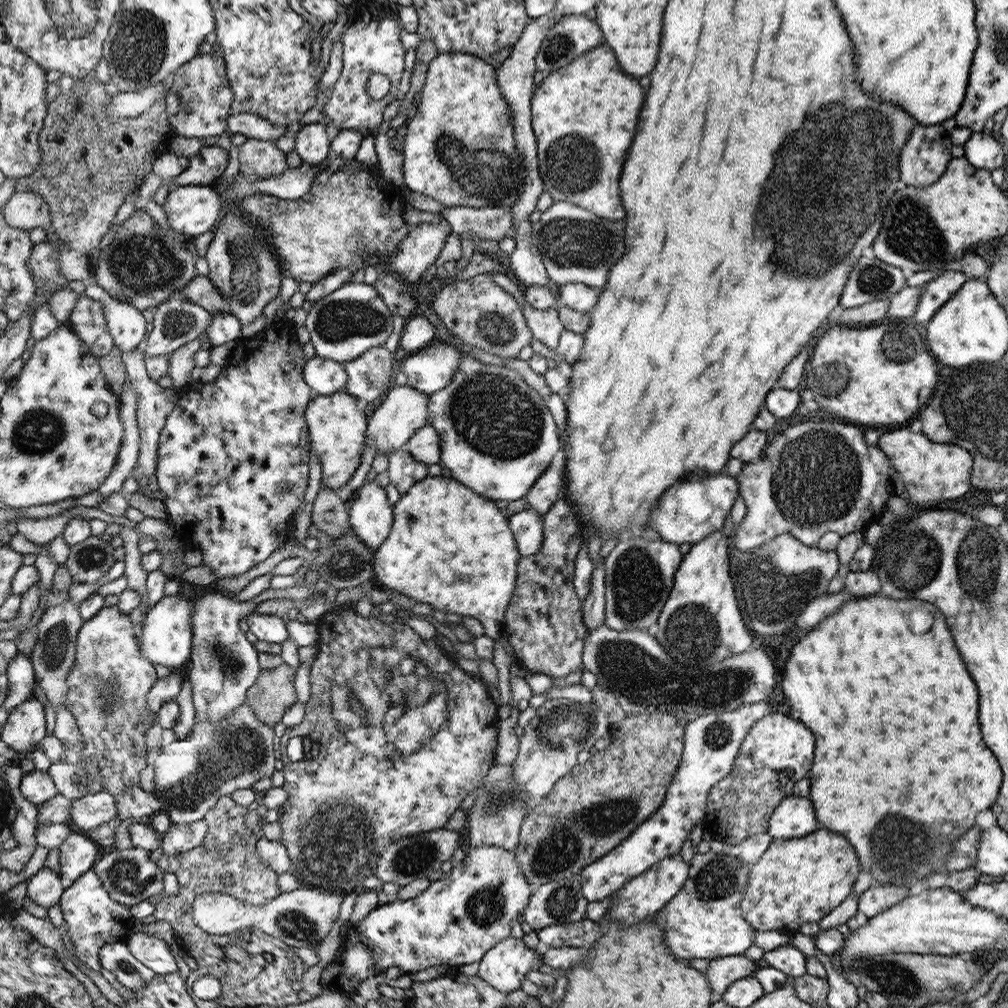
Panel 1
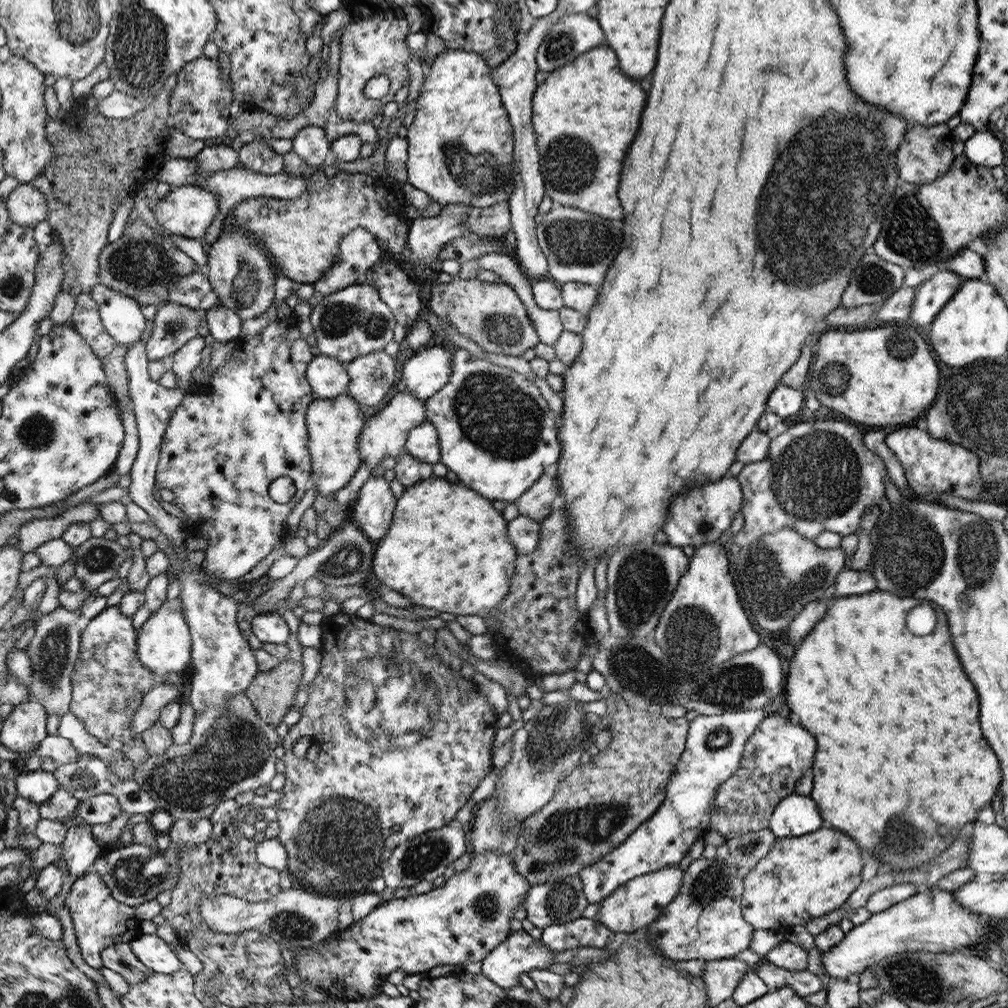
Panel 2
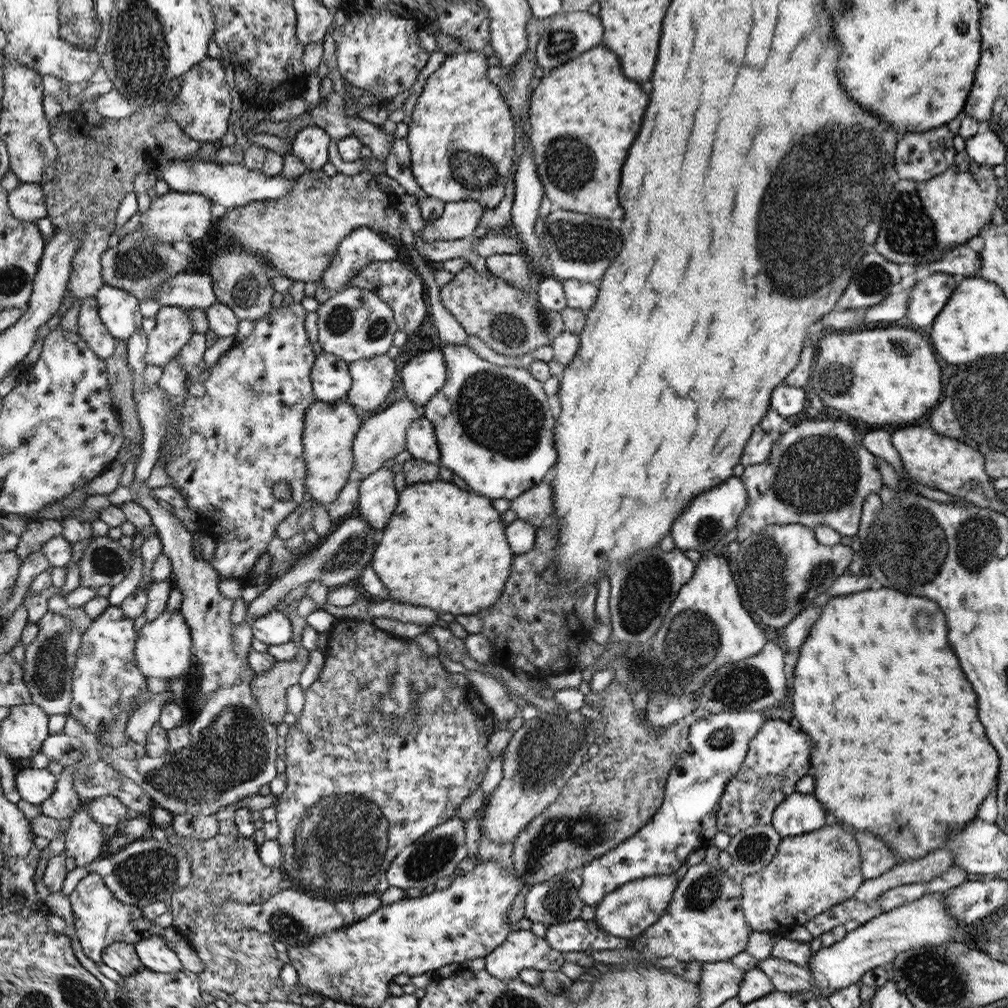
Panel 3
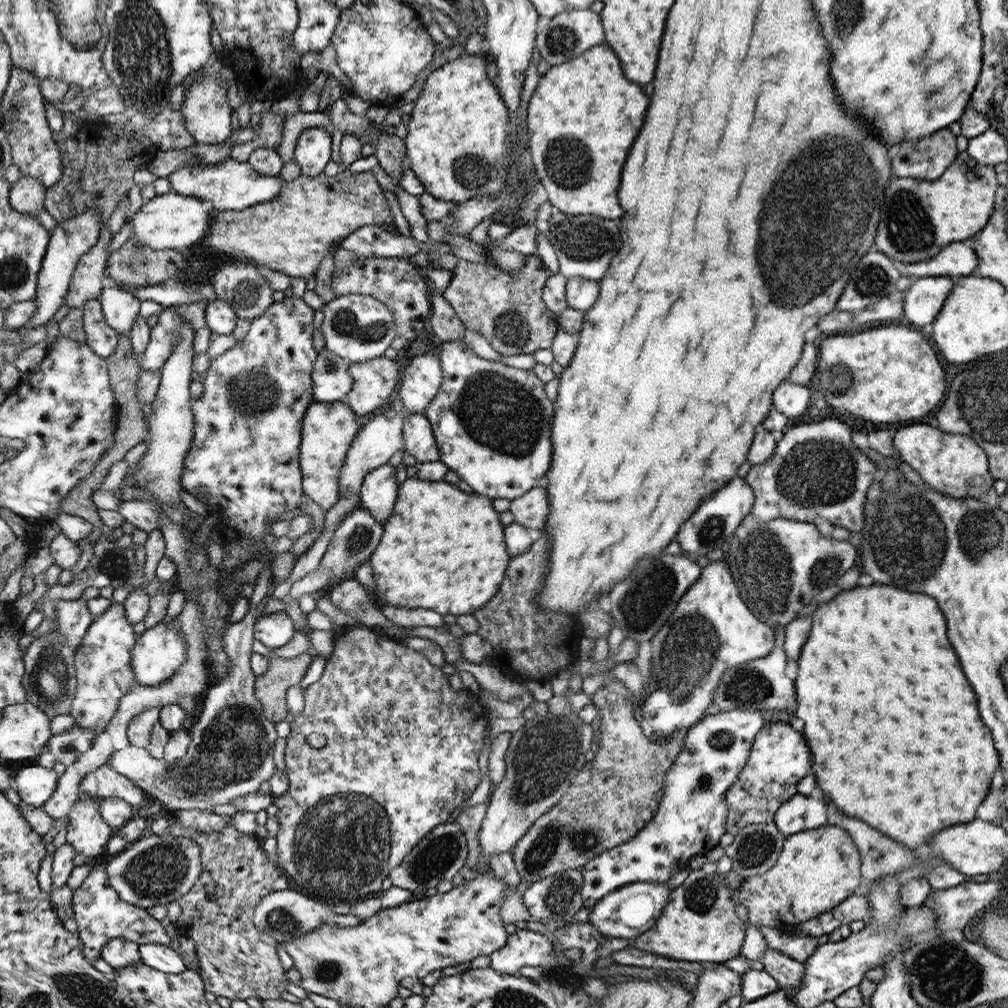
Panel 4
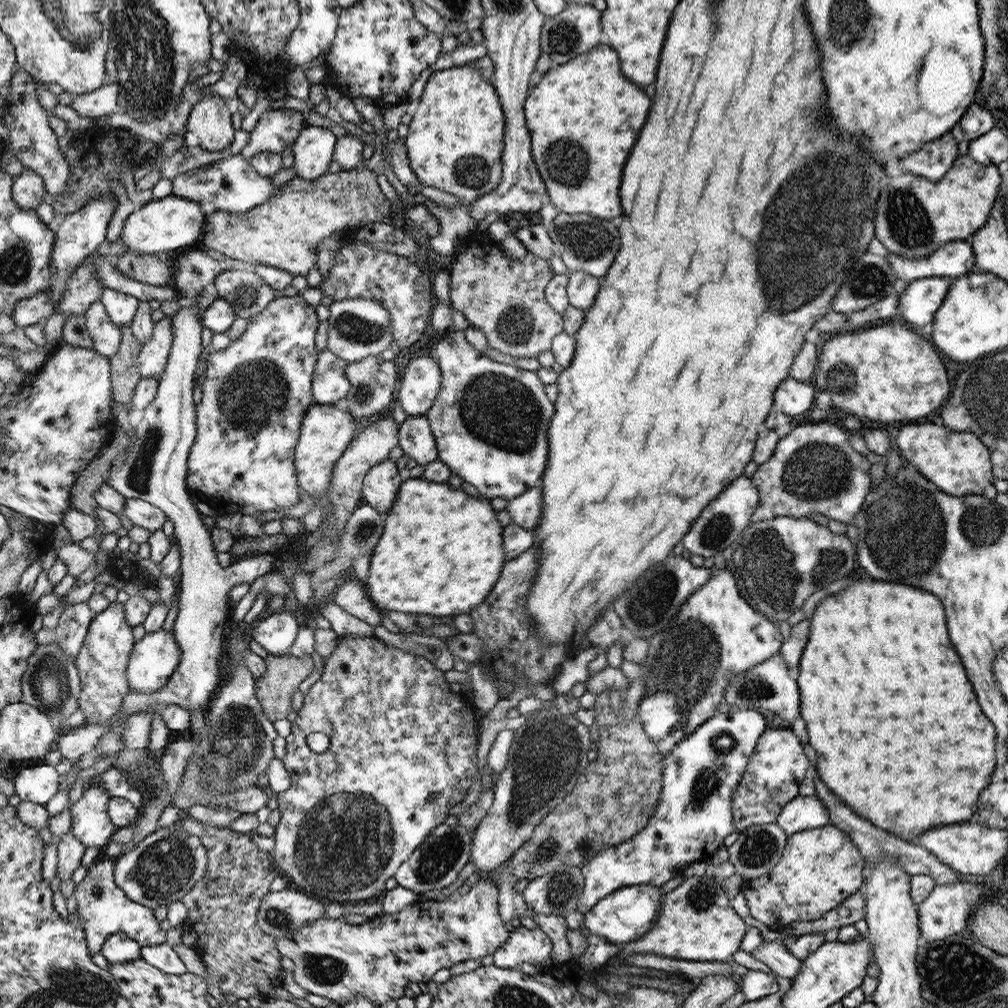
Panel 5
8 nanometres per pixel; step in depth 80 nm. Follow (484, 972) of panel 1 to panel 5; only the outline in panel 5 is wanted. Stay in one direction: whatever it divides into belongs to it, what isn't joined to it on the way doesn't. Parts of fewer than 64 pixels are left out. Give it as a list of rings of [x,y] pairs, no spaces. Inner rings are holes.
[[[537,925],[532,928],[512,929],[509,940],[493,952],[494,965],[500,968],[520,969],[524,962],[540,964],[551,958],[553,942]]]

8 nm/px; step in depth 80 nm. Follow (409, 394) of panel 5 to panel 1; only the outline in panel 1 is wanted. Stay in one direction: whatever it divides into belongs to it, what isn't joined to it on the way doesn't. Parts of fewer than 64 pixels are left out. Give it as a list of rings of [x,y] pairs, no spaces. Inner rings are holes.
[[[434,341],[427,347],[421,348],[417,353],[411,352],[402,363],[402,369],[407,374],[407,385],[429,396],[446,388],[458,372],[459,353],[459,347],[453,347],[452,345],[446,345],[446,343],[437,341]]]

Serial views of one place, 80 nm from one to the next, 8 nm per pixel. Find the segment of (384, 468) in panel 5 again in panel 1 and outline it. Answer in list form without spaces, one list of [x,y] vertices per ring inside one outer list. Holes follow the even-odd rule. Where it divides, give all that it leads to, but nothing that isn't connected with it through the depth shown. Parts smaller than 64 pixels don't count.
[[[376,481],[364,484],[357,493],[356,500],[348,507],[348,518],[353,533],[374,551],[381,547],[390,534],[392,528],[392,506],[386,498],[384,488]]]

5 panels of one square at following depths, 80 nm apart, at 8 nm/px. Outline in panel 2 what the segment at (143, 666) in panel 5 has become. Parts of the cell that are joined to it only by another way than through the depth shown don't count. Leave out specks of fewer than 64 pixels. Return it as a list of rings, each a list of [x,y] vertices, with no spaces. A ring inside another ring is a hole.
[[[171,581],[167,588],[168,598],[155,610],[139,629],[138,657],[142,665],[155,675],[174,672],[181,674],[192,666],[192,633],[189,631],[188,621],[185,619],[184,605],[179,597],[181,584]]]

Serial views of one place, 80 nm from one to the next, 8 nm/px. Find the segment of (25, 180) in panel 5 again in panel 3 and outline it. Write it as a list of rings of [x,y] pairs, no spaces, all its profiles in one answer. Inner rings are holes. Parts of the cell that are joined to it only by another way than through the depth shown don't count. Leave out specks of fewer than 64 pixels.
[[[20,183],[10,193],[9,202],[14,210],[14,217],[20,221],[36,223],[38,219],[47,217],[47,206],[41,184]]]

